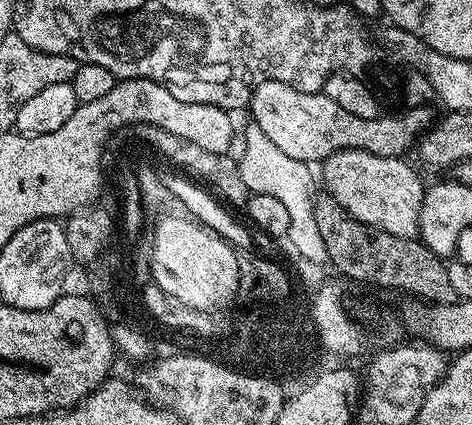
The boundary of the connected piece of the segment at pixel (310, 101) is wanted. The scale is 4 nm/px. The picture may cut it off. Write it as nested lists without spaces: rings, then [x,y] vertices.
[[[268,80],[253,89],[247,108],[253,111],[252,123],[257,124],[287,158],[302,160],[308,165],[312,165],[313,160],[324,162],[333,152],[345,150],[366,151],[383,158],[404,157],[405,151],[409,147],[412,149],[435,123],[433,108],[429,106],[406,107],[398,116],[382,114],[375,118],[359,118],[331,102],[324,91],[295,90],[295,86],[278,80]]]

